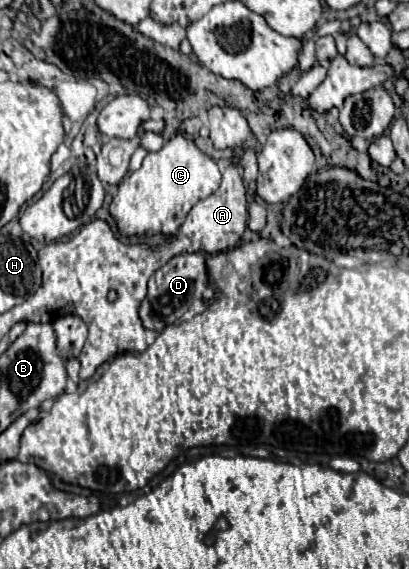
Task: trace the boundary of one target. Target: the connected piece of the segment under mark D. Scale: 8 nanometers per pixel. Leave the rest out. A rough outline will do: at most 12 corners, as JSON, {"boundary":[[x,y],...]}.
{"boundary":[[202,253],[172,257],[140,305],[146,329],[180,321],[206,289]]}

